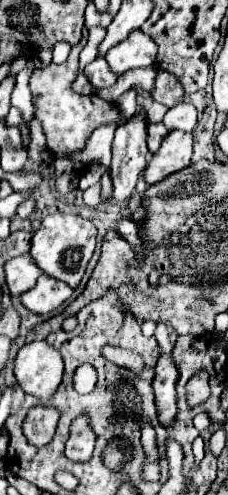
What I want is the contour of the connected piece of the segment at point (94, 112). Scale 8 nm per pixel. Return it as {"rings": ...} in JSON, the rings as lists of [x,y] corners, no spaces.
{"rings":[[[86,26],[82,29],[82,36],[79,44],[71,48],[69,60],[65,64],[61,64],[61,66],[49,64],[47,68],[35,70],[31,80],[29,80],[31,92],[37,94],[37,102],[35,102],[37,104],[37,112],[35,112],[35,118],[39,118],[41,124],[43,124],[47,146],[51,150],[59,152],[59,154],[83,148],[85,140],[89,138],[89,134],[97,126],[117,120],[117,114],[119,114],[115,104],[109,104],[109,102],[101,100],[96,94],[89,96],[79,95],[71,92],[71,88],[69,88],[71,82],[79,74],[79,54],[88,40],[88,28]]]}

